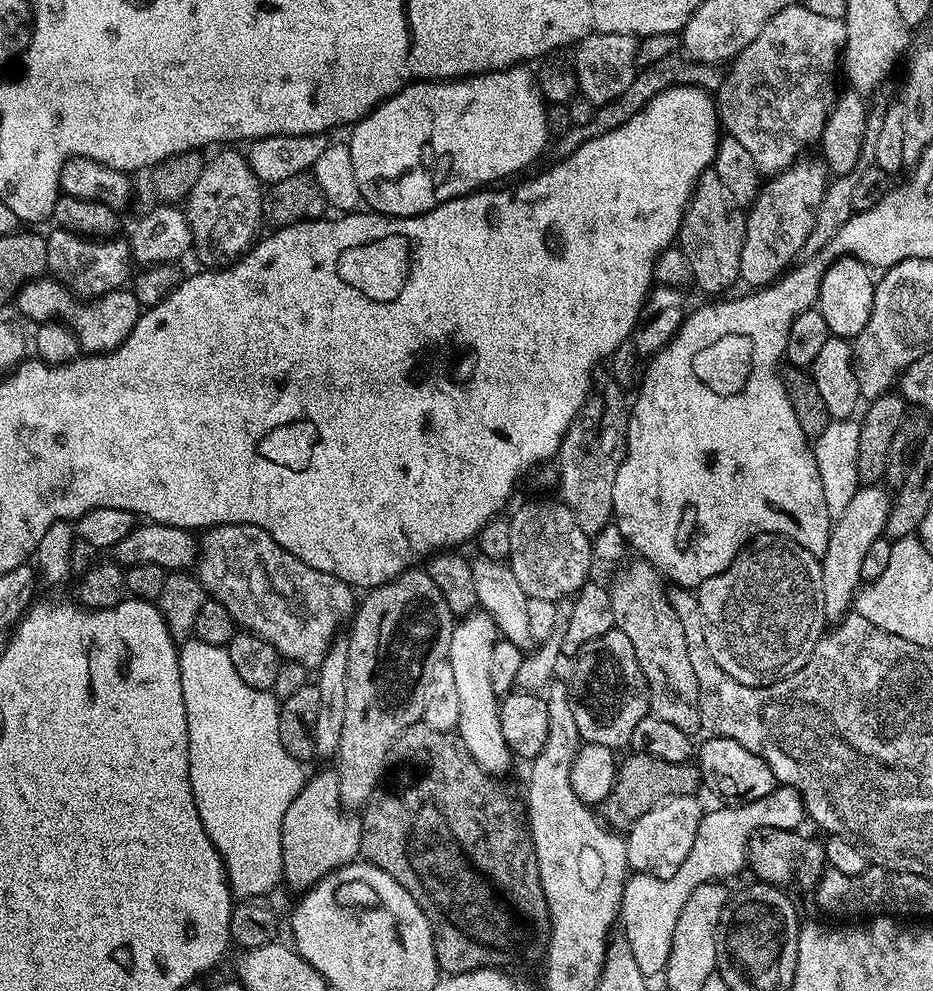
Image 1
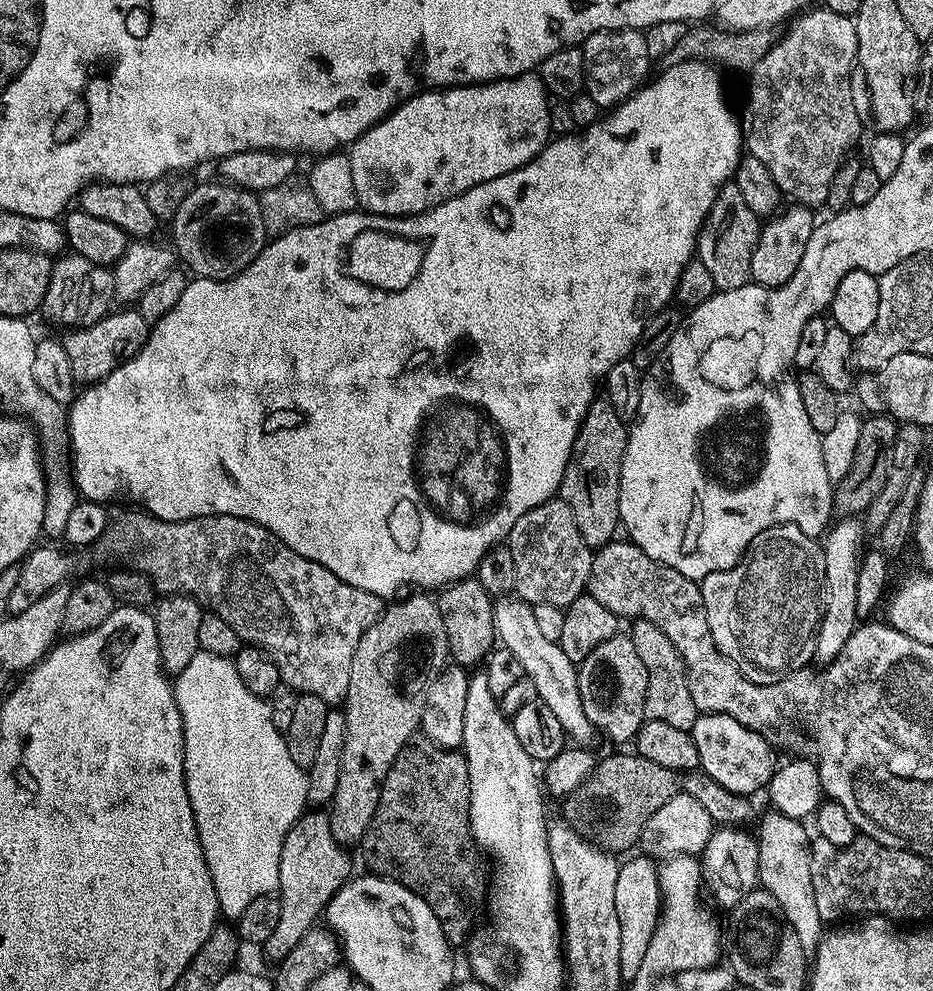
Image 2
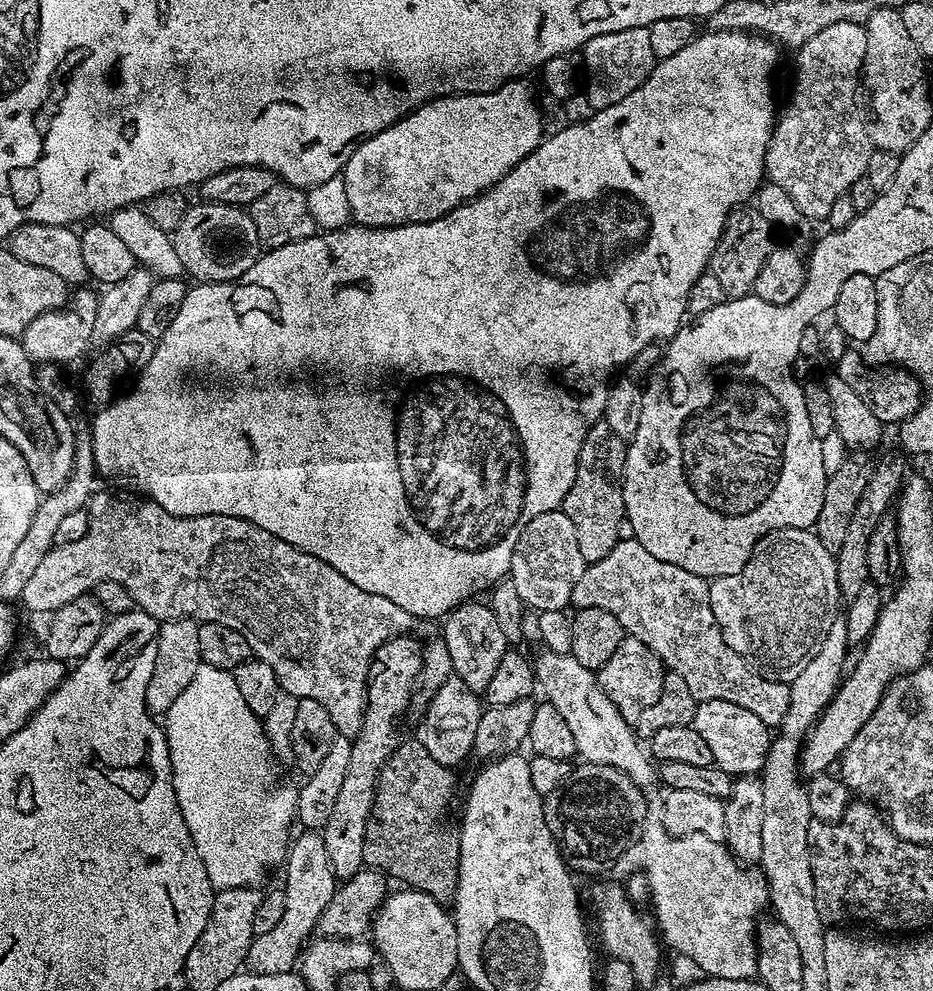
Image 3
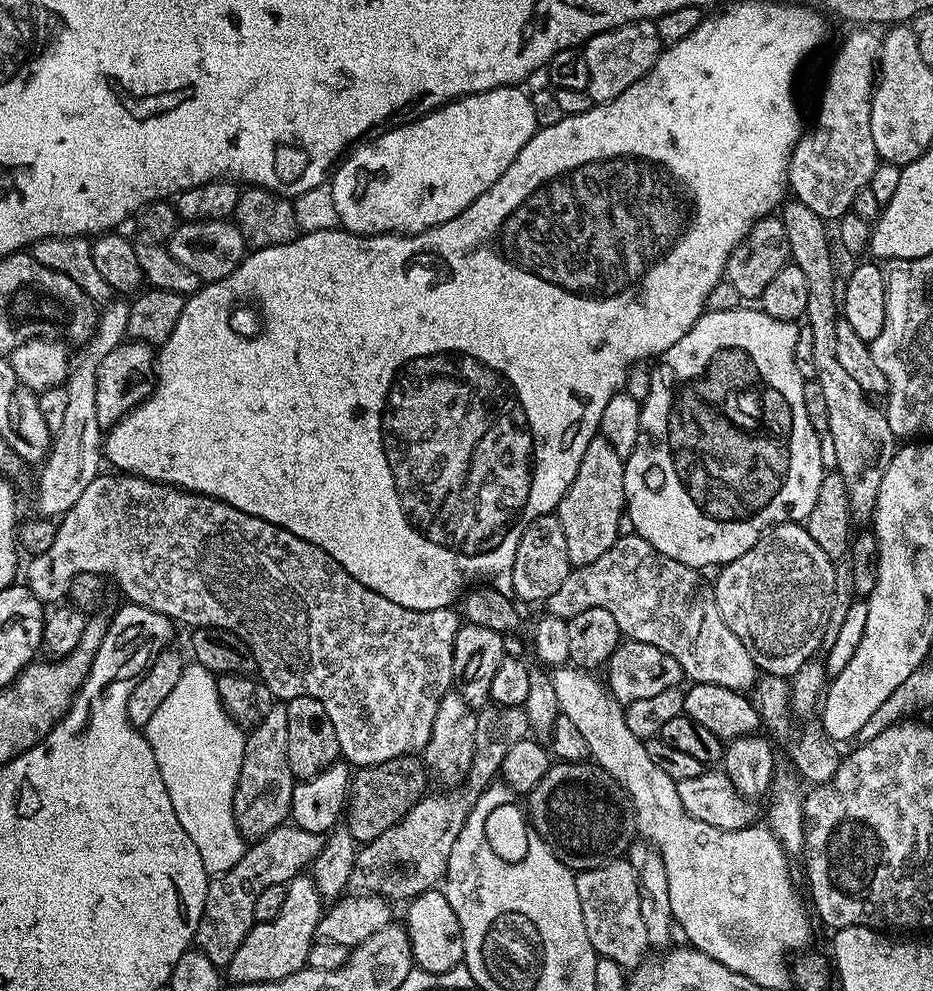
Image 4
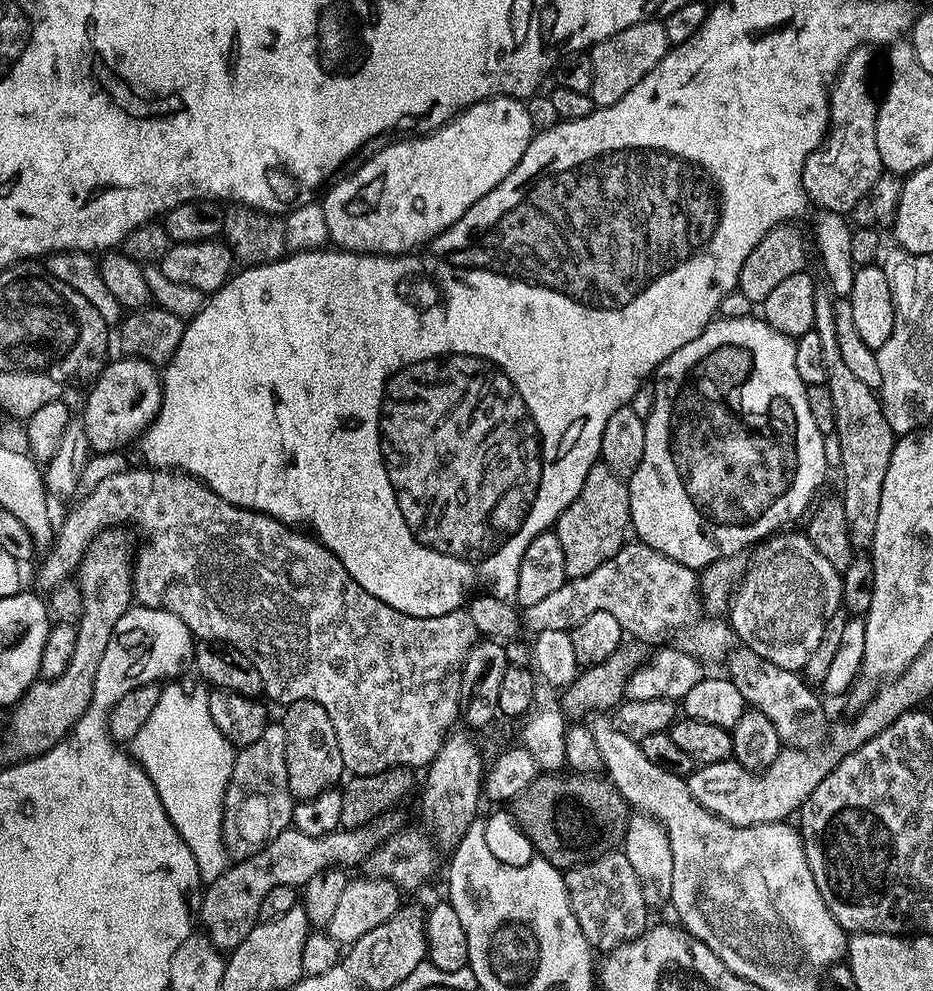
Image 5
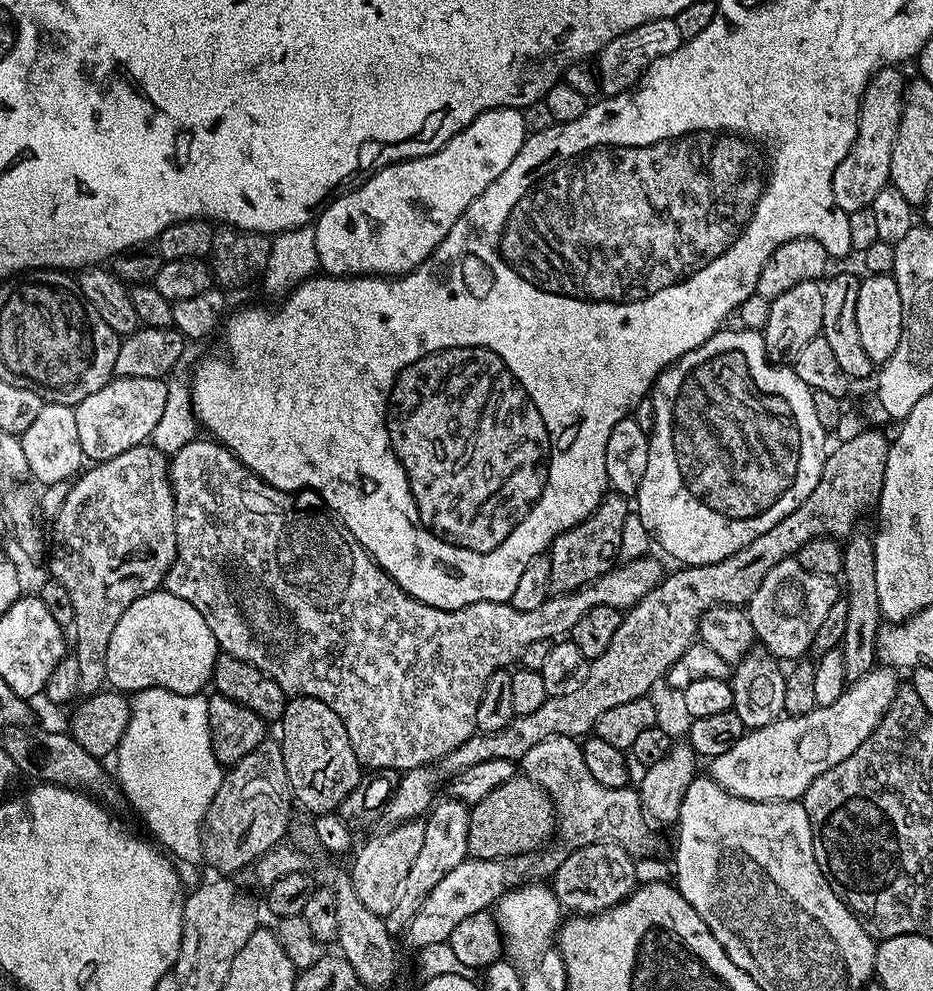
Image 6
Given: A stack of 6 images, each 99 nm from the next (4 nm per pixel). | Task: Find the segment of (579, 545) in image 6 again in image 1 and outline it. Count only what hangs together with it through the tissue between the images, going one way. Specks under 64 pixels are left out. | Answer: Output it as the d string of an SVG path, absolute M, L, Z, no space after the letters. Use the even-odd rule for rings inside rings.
M597 375L584 405L578 410L574 422L570 422L560 443L559 495L573 511L578 525L589 534L600 532L614 520L614 478L618 478L618 466L622 466L628 449L630 404L627 399L624 401L624 396L625 389L612 375Z

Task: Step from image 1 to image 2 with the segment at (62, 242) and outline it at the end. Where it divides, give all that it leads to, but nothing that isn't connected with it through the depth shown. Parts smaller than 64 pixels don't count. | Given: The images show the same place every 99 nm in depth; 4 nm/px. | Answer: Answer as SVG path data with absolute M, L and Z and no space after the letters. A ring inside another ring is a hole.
M61 254L55 257L52 266L50 286L44 295L42 312L54 323L65 324L65 329L71 330L77 326L85 328L107 316L115 300L111 267L95 264L90 262L90 258L75 254Z

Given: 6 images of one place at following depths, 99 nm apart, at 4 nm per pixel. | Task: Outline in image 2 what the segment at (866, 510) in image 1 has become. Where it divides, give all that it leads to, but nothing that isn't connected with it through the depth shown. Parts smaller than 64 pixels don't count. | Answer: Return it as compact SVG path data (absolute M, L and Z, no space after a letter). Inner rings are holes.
M840 518L827 529L822 540L824 550L824 595L822 600L822 615L820 629L816 635L817 665L828 664L850 642L850 634L858 626L858 602L856 593L858 587L858 566L862 553L865 551L864 532L860 529L861 521L856 518Z

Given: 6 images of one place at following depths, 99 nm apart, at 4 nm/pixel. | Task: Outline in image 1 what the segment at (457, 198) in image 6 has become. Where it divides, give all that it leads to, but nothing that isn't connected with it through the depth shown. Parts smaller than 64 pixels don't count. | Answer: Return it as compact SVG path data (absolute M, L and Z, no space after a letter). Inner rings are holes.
M517 66L514 68L505 68L502 72L484 72L480 76L466 76L459 80L418 80L413 83L407 84L401 92L394 94L389 100L384 100L376 108L373 108L367 116L363 116L361 120L356 121L354 127L351 129L352 137L346 140L348 149L350 150L350 159L354 162L354 175L358 181L358 190L360 191L361 201L371 211L379 212L382 216L421 216L423 212L428 212L432 208L437 208L440 204L445 204L448 200L453 200L455 196L467 196L468 193L477 190L487 189L489 186L495 185L497 182L504 182L507 176L512 176L515 172L520 172L523 168L528 168L540 155L544 152L544 147L549 147L550 133L548 131L548 108L546 107L546 101L543 96L540 95L539 88L536 87L536 77L533 69L528 66Z

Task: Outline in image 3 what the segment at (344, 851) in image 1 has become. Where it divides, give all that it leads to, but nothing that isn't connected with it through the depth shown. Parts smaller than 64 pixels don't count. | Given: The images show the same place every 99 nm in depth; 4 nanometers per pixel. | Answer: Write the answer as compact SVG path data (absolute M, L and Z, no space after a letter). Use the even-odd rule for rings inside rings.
M304 830L301 833L297 840L295 837L291 841L286 853L282 881L286 910L282 919L278 921L278 926L274 926L274 930L255 937L248 951L247 967L258 974L282 974L297 967L310 937L316 932L316 923L322 910L326 910L338 887L338 881L328 861L323 835L316 830Z

